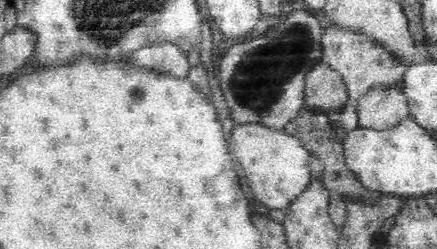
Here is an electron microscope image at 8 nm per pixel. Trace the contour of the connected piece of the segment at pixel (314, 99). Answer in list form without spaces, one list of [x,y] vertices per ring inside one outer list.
[[[322,61],[306,75],[305,106],[314,113],[331,116],[343,111],[350,97],[344,79]]]

